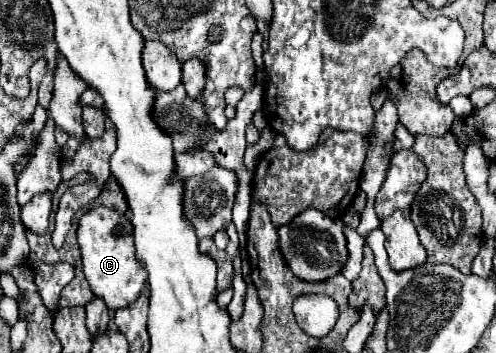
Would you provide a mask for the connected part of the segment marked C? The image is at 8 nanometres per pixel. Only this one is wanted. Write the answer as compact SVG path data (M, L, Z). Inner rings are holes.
M103 205L93 207L79 219L77 241L81 249L83 271L91 285L91 291L101 297L113 311L131 305L147 283L147 271L135 257L131 221L121 213L115 213L115 209Z

